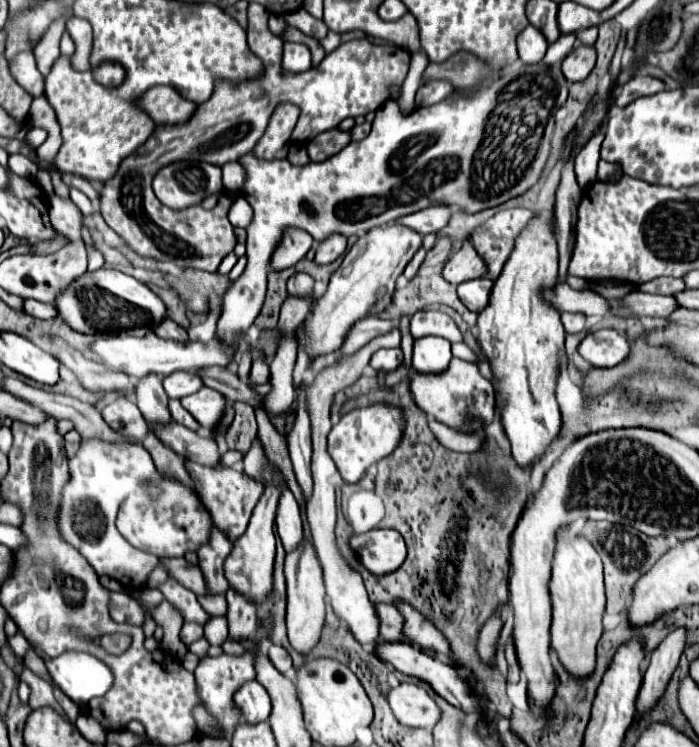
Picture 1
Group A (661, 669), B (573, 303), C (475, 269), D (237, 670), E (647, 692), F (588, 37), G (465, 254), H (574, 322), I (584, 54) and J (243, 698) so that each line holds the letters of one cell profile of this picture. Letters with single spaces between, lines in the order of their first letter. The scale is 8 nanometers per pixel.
A E
B
C G
D
F
H
I
J

